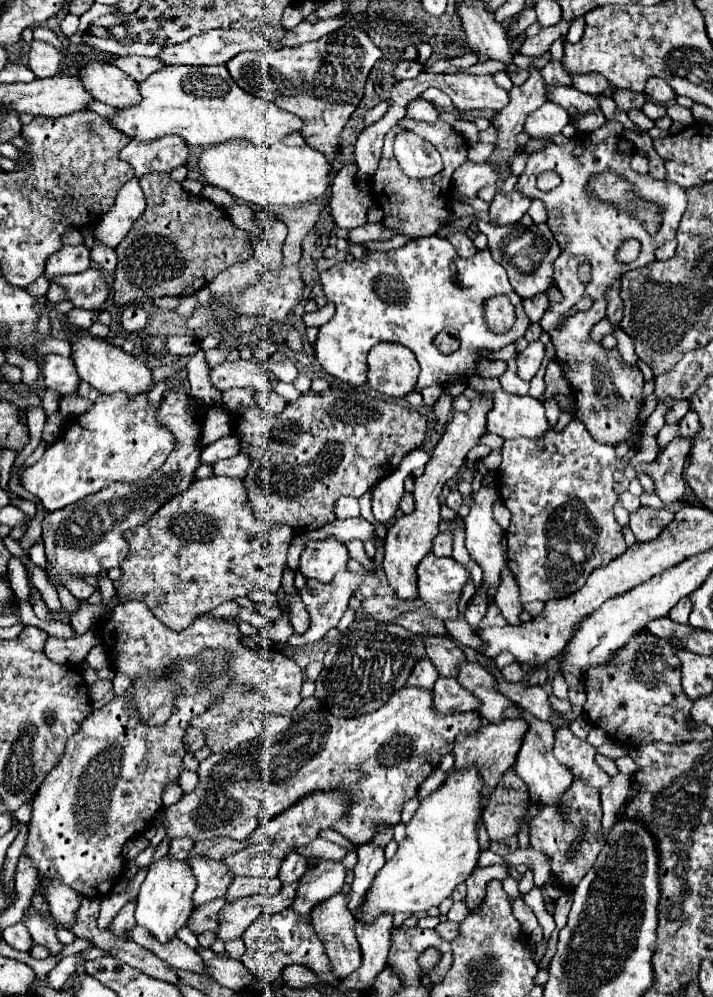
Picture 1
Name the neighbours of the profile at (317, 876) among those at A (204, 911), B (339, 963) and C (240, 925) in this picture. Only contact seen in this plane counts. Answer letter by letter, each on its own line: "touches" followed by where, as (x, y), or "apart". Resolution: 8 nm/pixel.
A: apart
B: touches (322, 900)
C: touches (296, 892)

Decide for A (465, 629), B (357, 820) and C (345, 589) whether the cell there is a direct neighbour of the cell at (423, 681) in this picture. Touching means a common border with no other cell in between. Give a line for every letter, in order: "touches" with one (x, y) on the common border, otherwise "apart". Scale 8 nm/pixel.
A: apart
B: touches (419, 687)
C: apart

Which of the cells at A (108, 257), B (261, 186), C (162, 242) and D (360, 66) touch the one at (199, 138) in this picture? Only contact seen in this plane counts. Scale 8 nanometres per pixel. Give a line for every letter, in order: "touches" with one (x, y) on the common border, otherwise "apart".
A: apart
B: touches (242, 139)
C: apart
D: touches (264, 99)

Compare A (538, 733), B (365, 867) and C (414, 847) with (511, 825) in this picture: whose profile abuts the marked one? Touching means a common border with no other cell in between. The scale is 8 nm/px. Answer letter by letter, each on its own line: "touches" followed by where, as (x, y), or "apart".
A: touches (524, 782)
B: apart
C: touches (482, 813)

